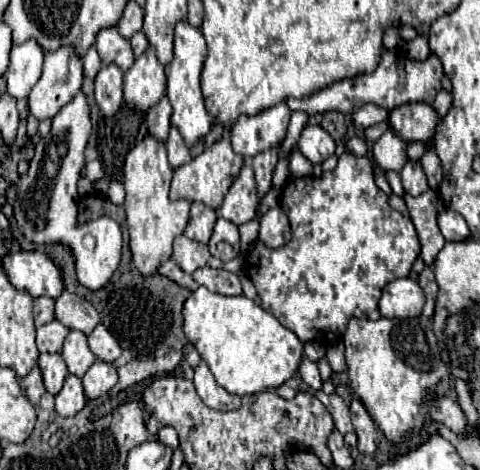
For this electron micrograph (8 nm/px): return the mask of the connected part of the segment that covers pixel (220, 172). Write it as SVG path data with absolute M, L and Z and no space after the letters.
M222 136L210 148L206 148L200 156L192 158L188 164L174 170L170 198L172 200L186 198L188 202L202 202L202 204L216 210L222 204L222 198L228 192L232 180L236 180L236 176L240 174L242 166L244 166L244 156L234 154L234 150L230 146L230 138Z

